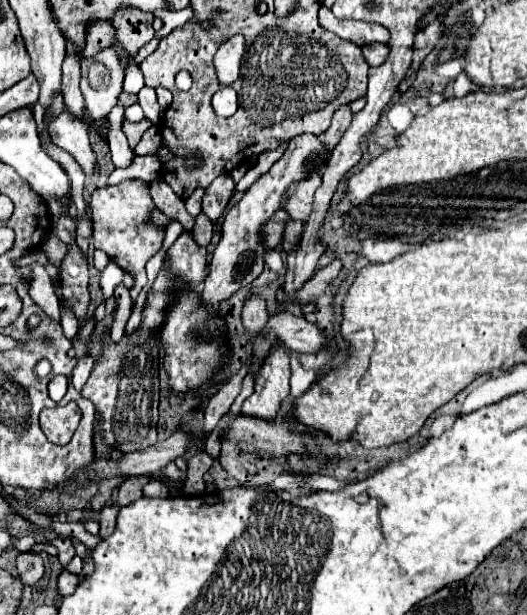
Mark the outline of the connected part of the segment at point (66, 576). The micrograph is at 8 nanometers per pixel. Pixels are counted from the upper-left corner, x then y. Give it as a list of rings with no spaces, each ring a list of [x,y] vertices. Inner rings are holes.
[[[62,571],[60,577],[58,577],[58,591],[60,591],[60,595],[62,597],[72,595],[76,587],[78,587],[78,575],[68,573],[68,571]]]

